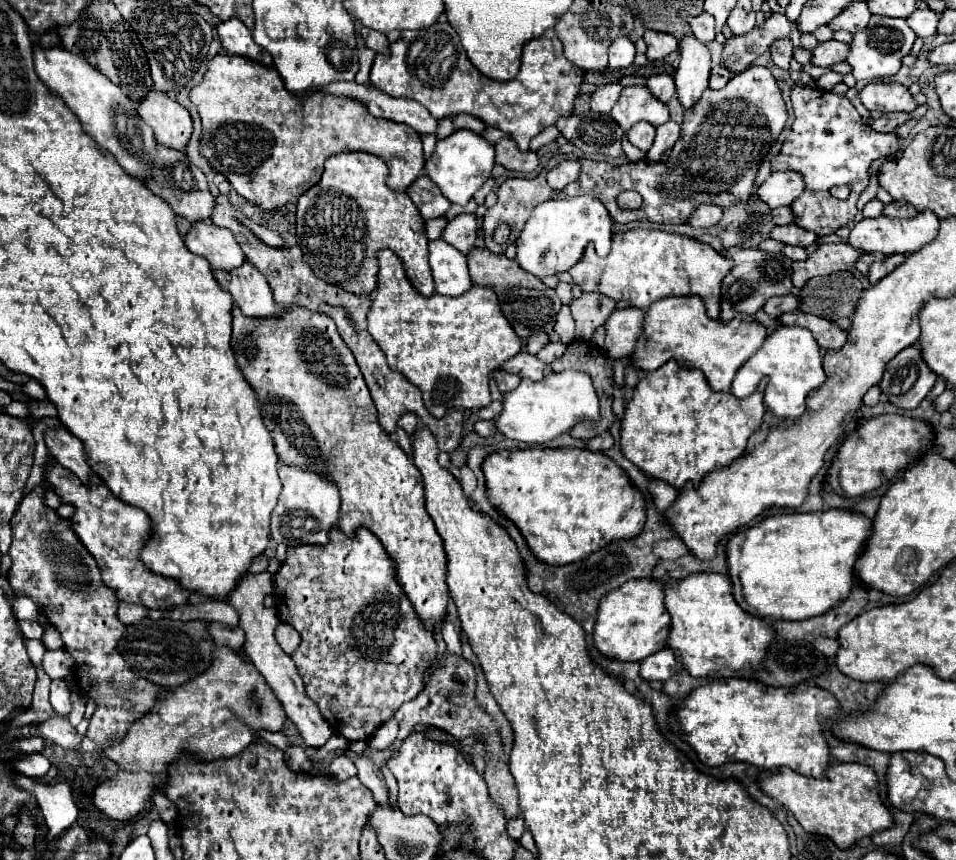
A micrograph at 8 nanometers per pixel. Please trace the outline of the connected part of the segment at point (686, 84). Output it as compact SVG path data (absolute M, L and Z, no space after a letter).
M687 33L679 41L679 67L675 71L677 97L685 109L691 109L695 101L709 87L709 71L711 71L711 55L709 49L693 35Z

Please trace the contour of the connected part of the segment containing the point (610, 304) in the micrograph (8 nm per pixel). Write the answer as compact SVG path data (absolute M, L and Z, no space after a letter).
M559 283L557 295L563 305L569 305L571 315L575 319L575 337L591 339L591 333L603 325L605 317L615 309L615 301L601 293L583 293L579 299L571 299L571 285Z

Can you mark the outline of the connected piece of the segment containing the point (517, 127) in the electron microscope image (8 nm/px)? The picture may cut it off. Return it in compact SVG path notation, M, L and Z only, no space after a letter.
M433 23L431 27L421 29L421 31L403 31L401 37L395 43L391 43L391 53L389 55L377 53L373 67L371 67L371 85L385 91L387 95L419 101L435 119L443 119L455 113L469 113L481 119L485 125L497 127L503 133L507 133L521 151L529 149L529 141L537 133L553 125L559 117L567 117L571 113L573 101L579 93L581 83L583 83L583 71L565 59L561 41L557 39L553 29L547 29L543 37L531 39L525 45L523 55L521 55L521 69L517 77L511 81L503 81L503 83L487 79L483 73L479 73L471 65L455 29L449 23Z

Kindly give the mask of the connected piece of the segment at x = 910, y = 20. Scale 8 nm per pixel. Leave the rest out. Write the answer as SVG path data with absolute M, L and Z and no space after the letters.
M917 9L907 17L907 25L915 31L917 37L931 37L937 33L939 15L931 9Z

